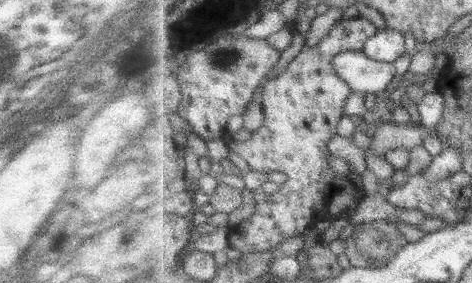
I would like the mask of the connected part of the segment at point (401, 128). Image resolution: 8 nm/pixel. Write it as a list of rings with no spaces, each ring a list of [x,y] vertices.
[[[390,120],[378,128],[368,149],[371,149],[374,154],[386,156],[387,152],[396,148],[413,149],[422,146],[429,136],[439,136],[438,128],[430,131],[428,127],[421,124],[416,126],[411,122],[398,124]]]

